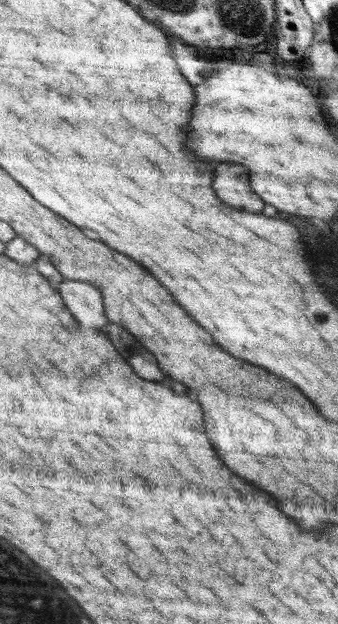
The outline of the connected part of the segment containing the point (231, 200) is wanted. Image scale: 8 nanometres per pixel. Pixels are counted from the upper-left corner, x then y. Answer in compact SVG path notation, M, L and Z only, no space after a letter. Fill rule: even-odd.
M221 163L213 173L213 191L217 193L219 201L223 201L227 207L231 205L231 207L235 207L239 211L259 213L263 209L263 205L265 205L251 191L243 165Z

